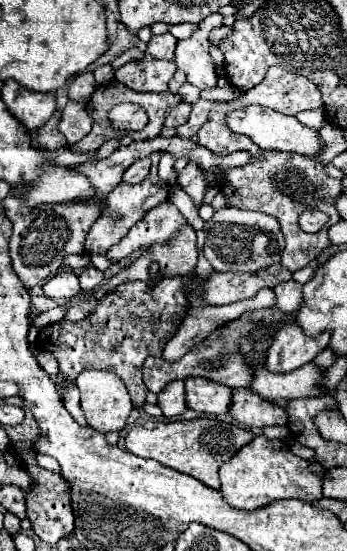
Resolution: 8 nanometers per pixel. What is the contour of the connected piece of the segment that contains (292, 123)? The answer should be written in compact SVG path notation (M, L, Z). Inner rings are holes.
M248 105L244 109L230 111L226 115L226 125L232 133L250 137L260 149L276 149L276 151L294 151L294 153L302 153L302 155L314 155L322 147L322 141L320 141L316 129L302 125L296 117L286 117L278 111L266 109L262 105Z

